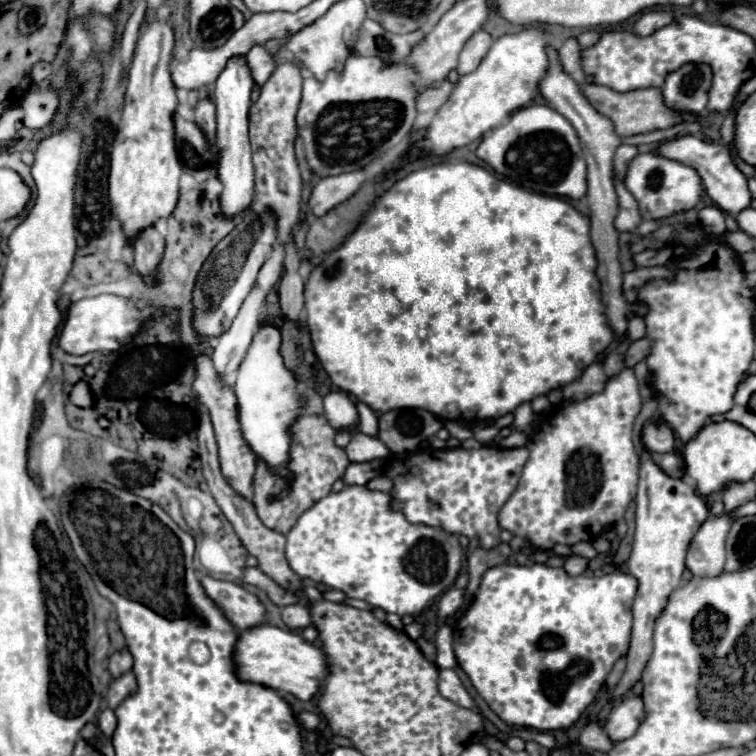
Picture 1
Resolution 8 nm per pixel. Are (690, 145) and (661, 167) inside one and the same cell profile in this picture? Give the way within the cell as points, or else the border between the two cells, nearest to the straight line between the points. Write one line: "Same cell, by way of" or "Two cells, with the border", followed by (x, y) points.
Two cells, with the border (652, 151), (656, 155), (663, 156), (663, 158), (677, 160), (677, 162), (682, 162), (697, 170), (702, 178), (705, 196)

